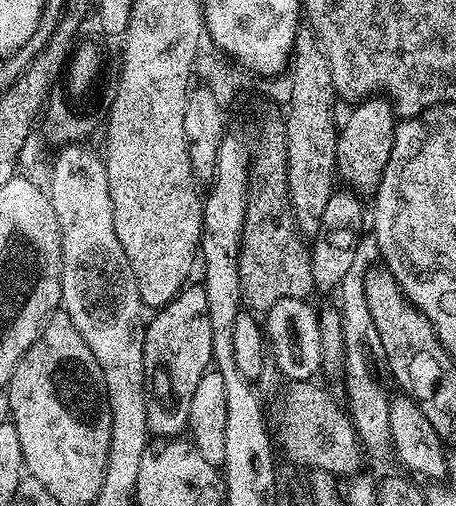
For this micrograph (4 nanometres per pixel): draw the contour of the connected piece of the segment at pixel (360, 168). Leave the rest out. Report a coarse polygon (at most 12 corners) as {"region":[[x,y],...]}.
{"region":[[385,97],[341,125],[337,177],[361,195],[382,180],[398,118]]}

